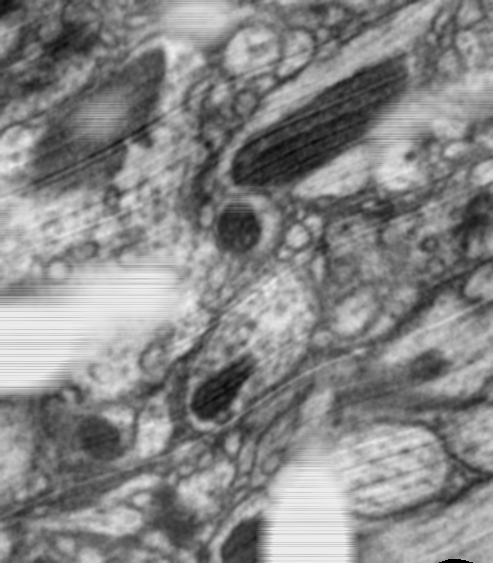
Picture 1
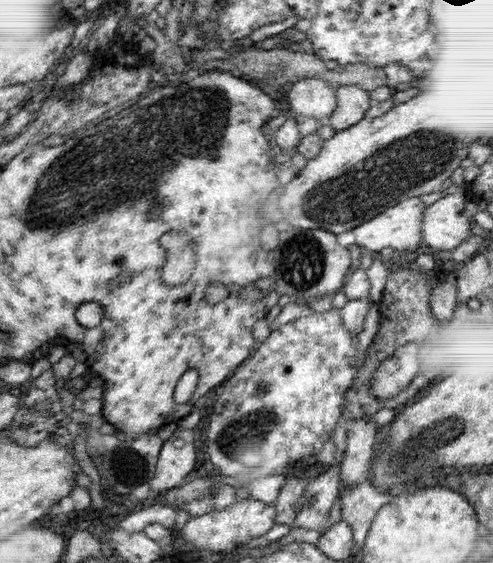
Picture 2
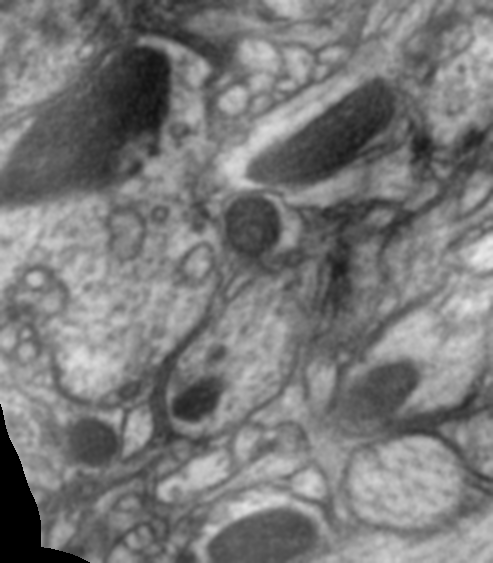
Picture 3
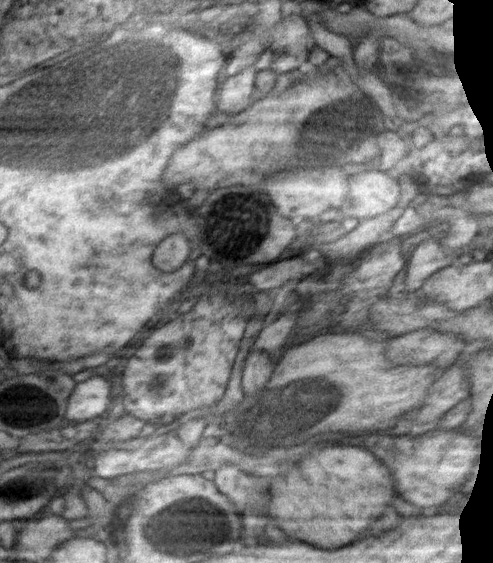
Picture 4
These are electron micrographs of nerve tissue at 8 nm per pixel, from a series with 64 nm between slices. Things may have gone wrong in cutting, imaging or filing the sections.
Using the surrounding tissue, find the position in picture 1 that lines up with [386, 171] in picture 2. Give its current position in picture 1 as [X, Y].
[328, 118]

